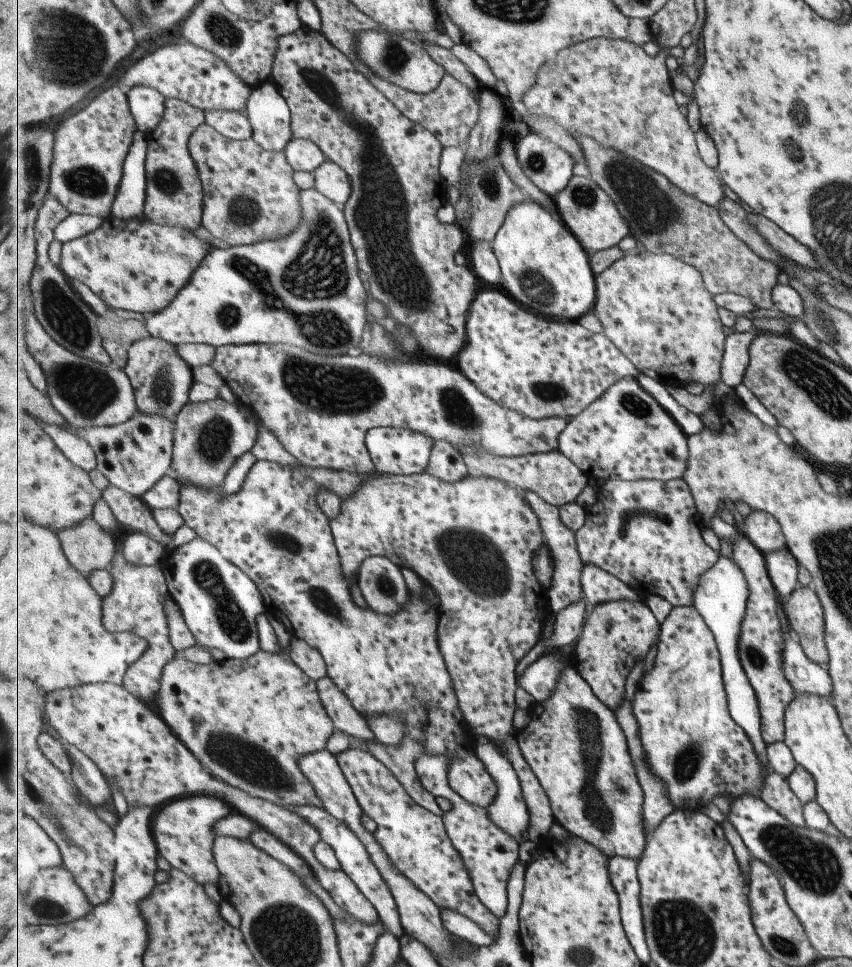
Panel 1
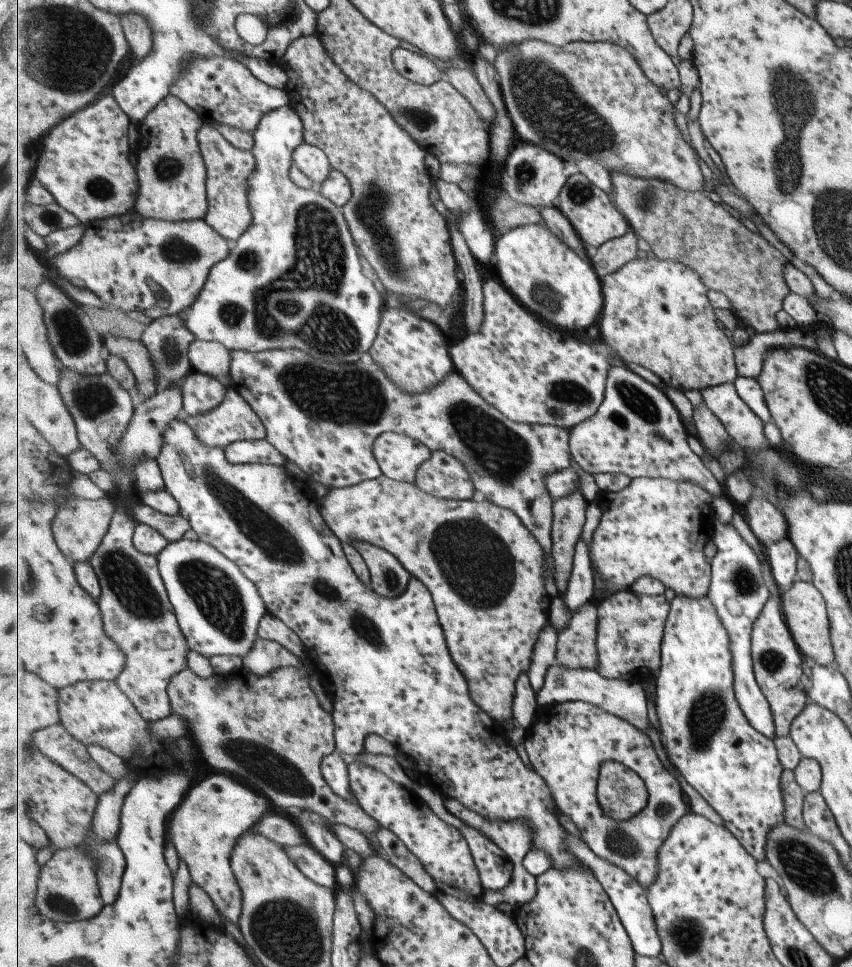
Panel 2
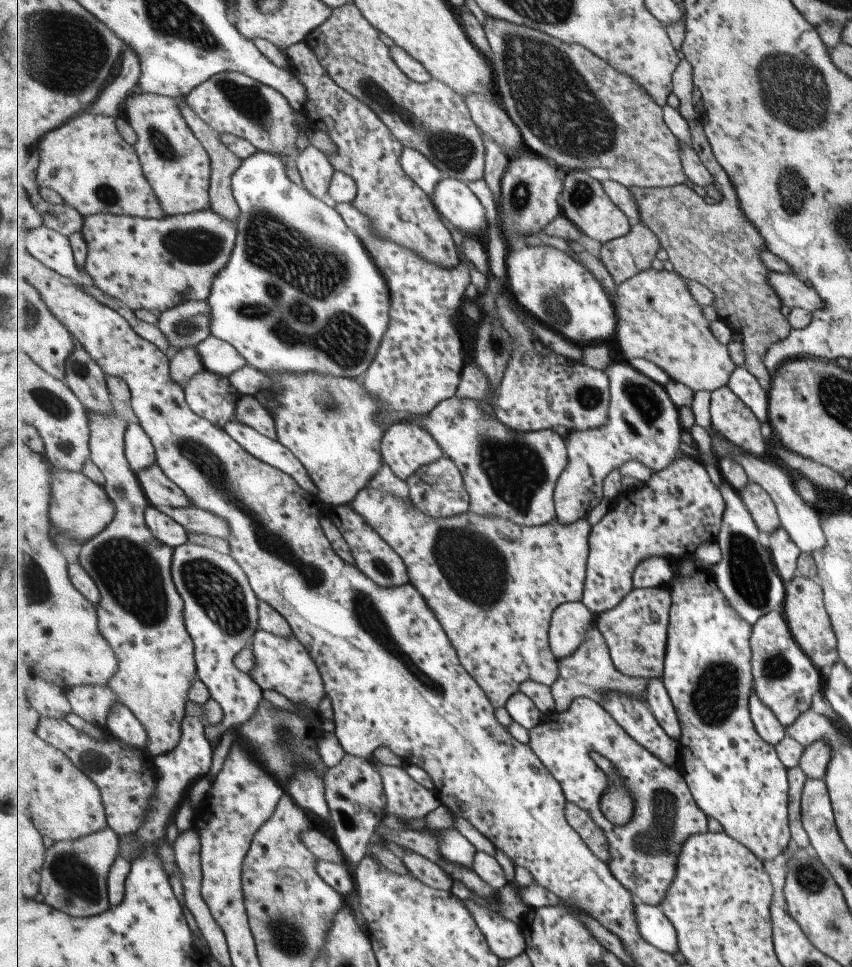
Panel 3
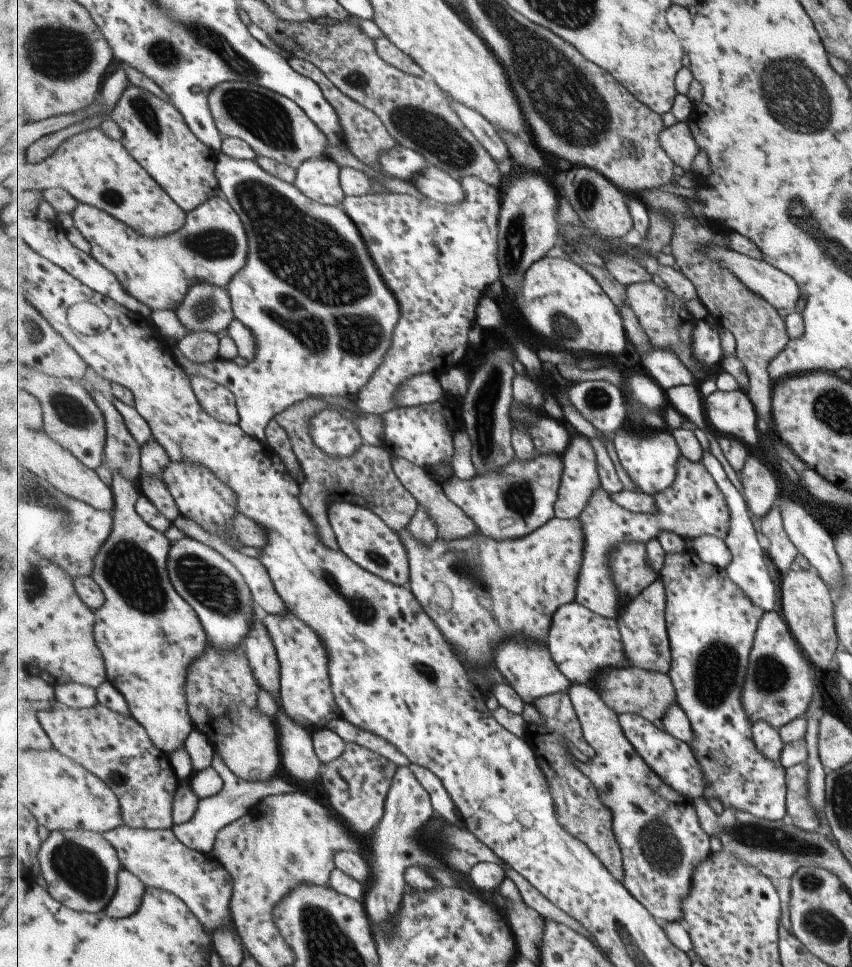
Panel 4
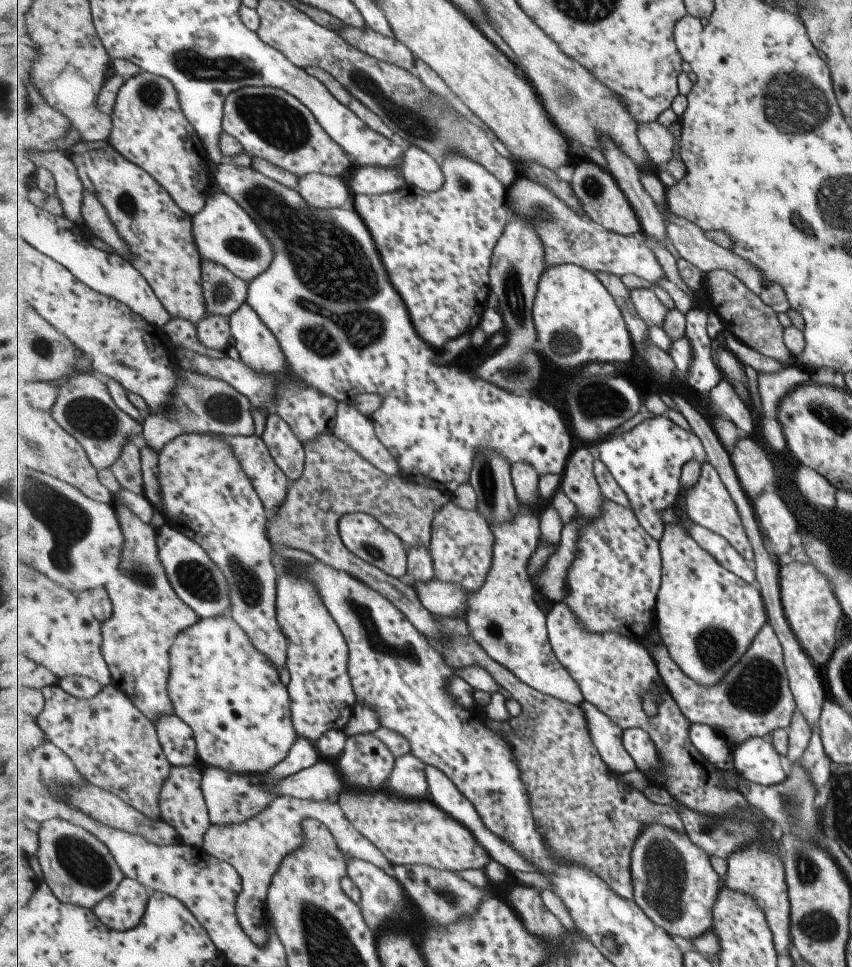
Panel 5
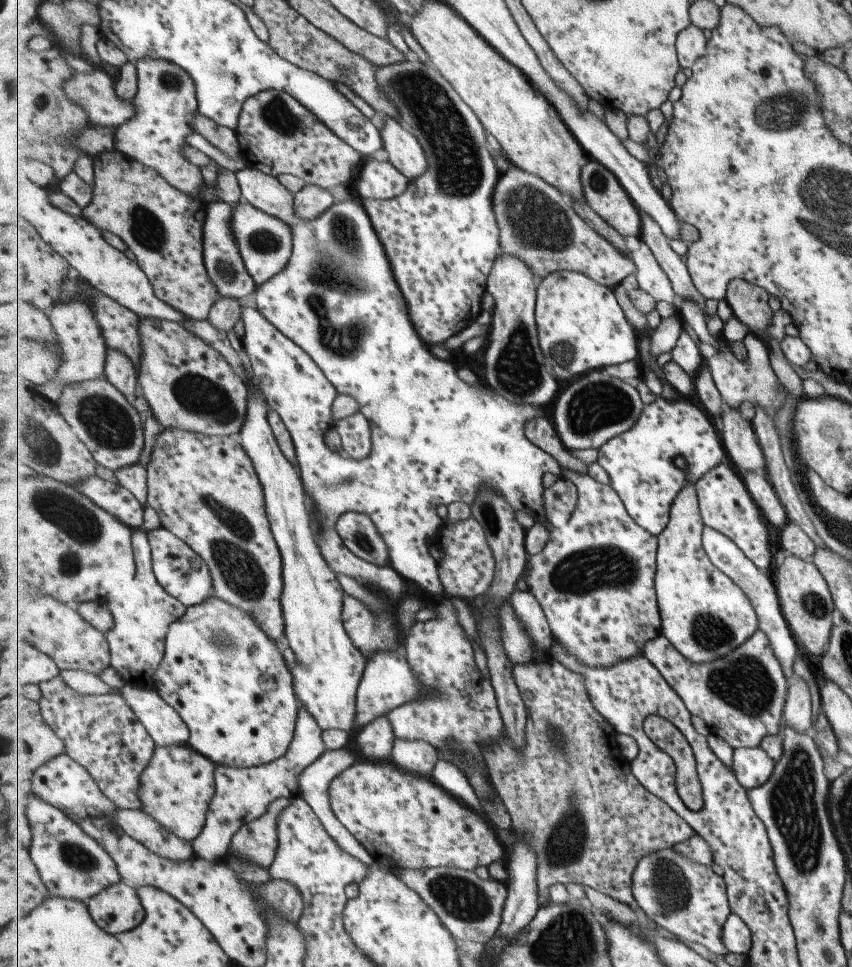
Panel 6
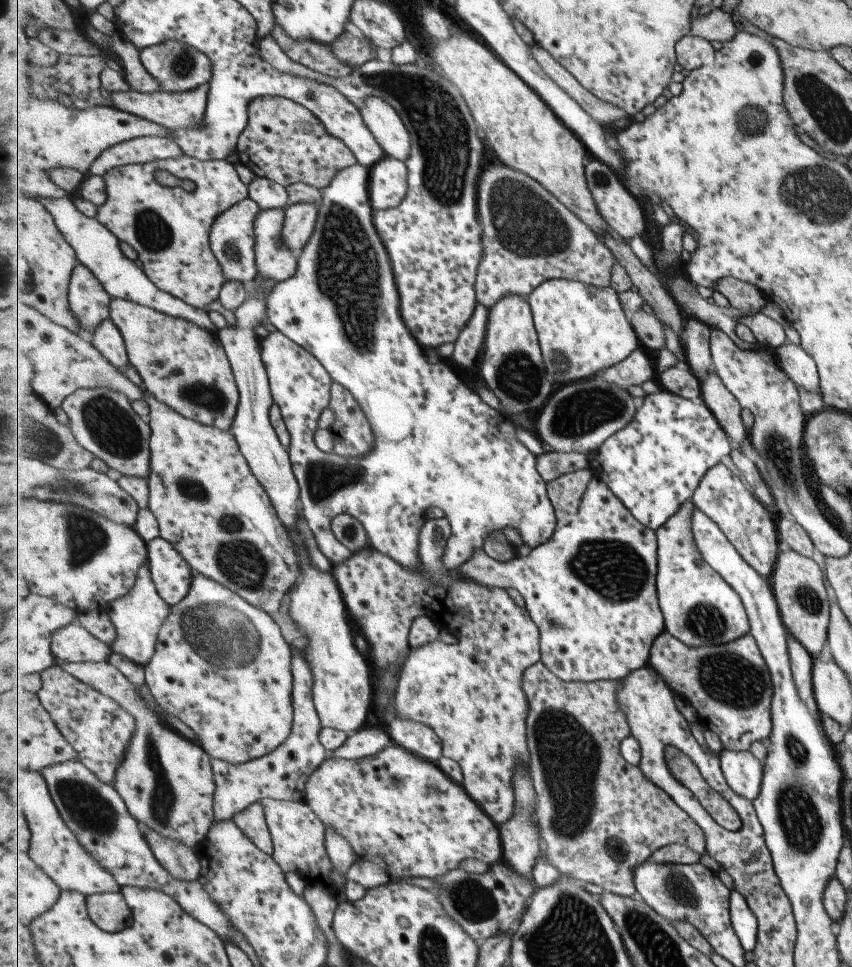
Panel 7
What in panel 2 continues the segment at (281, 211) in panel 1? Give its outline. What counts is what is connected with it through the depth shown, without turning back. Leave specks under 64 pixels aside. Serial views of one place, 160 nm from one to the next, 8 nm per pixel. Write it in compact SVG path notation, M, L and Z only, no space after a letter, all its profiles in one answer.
M206 122L198 133L198 142L208 169L206 188L210 208L205 220L225 240L237 242L253 224L248 200L248 179L255 171L256 159L253 152L237 149L216 127Z

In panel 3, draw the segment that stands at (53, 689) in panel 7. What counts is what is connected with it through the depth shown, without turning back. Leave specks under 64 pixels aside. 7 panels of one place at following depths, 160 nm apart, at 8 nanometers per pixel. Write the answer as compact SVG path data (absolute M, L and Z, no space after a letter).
M41 716L39 724L35 725L35 731L43 740L62 750L97 784L103 798L108 827L122 837L145 826L145 818L151 810L151 802L155 800L158 786L158 768L149 750L136 749L113 734L95 740L71 726L67 720L52 716Z

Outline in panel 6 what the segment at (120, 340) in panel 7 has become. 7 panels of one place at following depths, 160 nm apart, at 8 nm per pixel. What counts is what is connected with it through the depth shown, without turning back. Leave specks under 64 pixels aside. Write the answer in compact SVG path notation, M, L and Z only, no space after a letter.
M107 350L104 379L111 382L123 395L137 396L140 392L139 373L131 358L123 352Z

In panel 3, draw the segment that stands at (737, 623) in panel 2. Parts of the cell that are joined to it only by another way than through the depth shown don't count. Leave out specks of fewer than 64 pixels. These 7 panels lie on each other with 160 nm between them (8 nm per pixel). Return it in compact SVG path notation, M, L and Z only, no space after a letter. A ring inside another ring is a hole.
M722 479L720 490L726 501L726 512L717 542L722 548L723 559L711 568L711 575L737 614L755 626L763 616L781 606L786 592L783 592L783 584L775 574L775 564L769 548L759 542L760 530L743 502L741 492ZM755 688L751 692L750 712L755 727L763 740L767 740L769 744L775 746L781 738L785 737L785 732L781 728L782 724L779 724L778 718L775 717L775 712L757 696Z

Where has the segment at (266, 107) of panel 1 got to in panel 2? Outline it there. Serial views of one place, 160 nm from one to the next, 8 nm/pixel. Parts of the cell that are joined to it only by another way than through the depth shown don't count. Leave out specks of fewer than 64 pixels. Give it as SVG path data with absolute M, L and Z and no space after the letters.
M290 105L281 106L277 110L271 110L269 114L265 114L257 126L257 131L254 134L254 148L253 154L256 159L255 171L248 179L248 200L250 210L252 211L251 228L247 230L237 241L235 248L230 251L229 256L225 260L221 260L211 268L210 276L203 288L199 299L193 304L193 307L186 310L183 318L186 320L187 328L194 333L198 340L203 341L217 341L221 342L226 348L233 351L247 351L249 353L263 353L264 351L271 351L274 349L296 349L315 359L323 360L334 364L354 364L359 363L365 354L370 353L374 347L375 340L378 339L378 331L382 326L383 294L377 290L375 282L367 278L367 274L363 272L363 262L357 250L354 236L351 236L351 230L344 216L339 208L320 193L319 188L300 188L291 180L290 171L291 166L294 166L293 156L295 150L306 143L305 140L305 126L303 126L302 117Z

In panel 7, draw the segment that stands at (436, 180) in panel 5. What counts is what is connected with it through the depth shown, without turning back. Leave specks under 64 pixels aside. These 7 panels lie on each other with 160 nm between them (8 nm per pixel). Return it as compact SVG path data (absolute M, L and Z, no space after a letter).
M368 96L360 111L367 128L371 129L379 144L386 150L386 156L406 162L412 147L412 138L393 105L381 96Z

